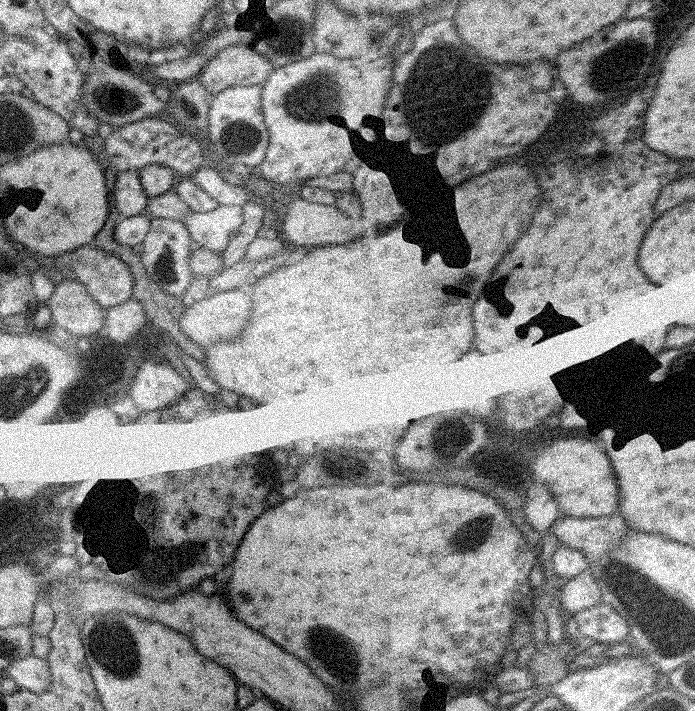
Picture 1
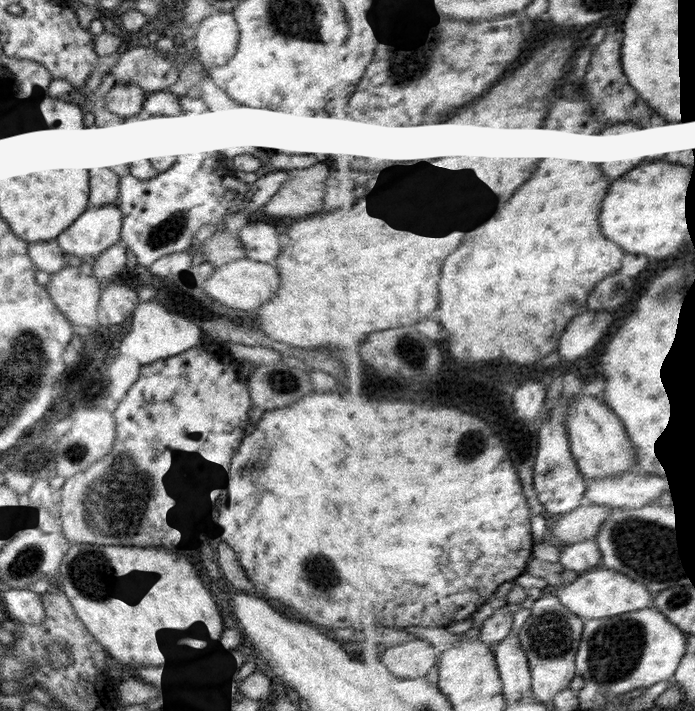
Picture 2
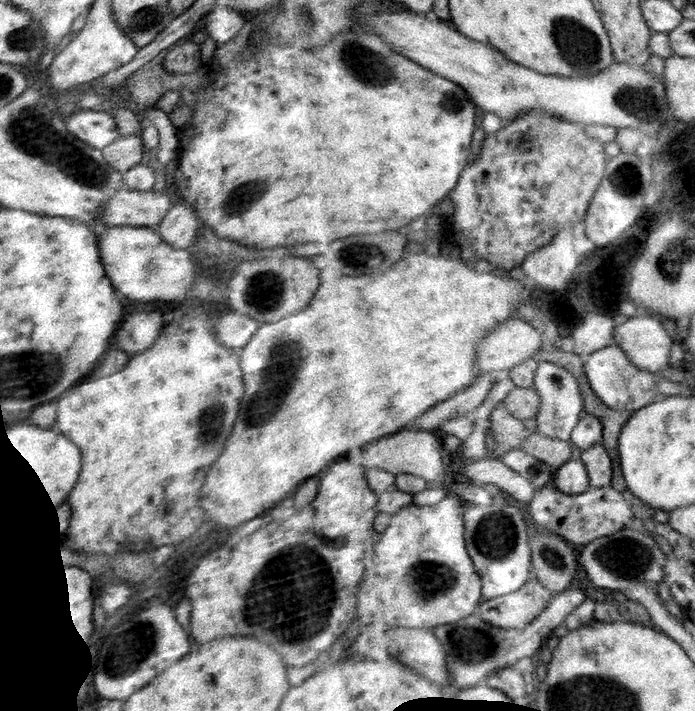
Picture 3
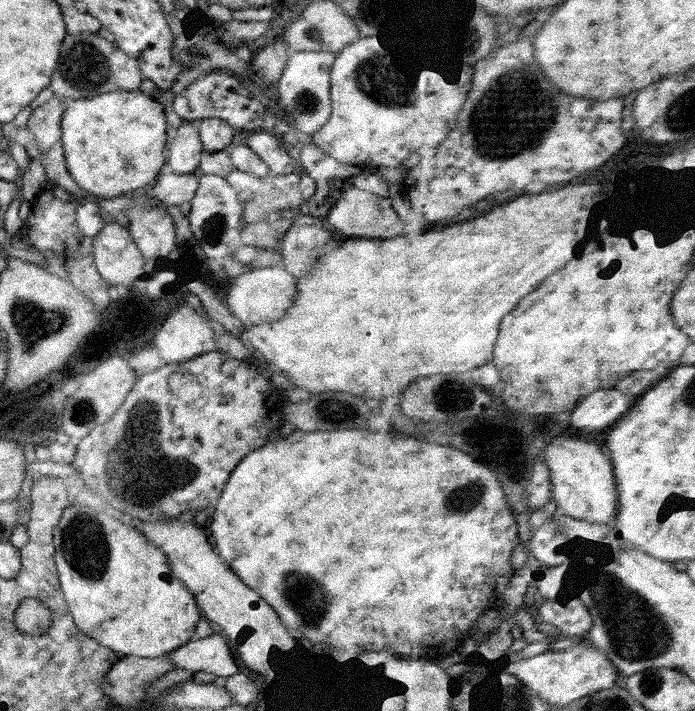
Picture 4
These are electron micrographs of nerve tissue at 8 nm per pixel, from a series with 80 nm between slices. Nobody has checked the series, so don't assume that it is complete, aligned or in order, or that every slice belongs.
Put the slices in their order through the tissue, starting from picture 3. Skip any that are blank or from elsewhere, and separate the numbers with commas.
3, 1, 4, 2

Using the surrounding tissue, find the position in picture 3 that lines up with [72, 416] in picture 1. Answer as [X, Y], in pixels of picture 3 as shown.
[628, 230]

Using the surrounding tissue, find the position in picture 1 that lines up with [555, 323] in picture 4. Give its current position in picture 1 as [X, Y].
[526, 301]

